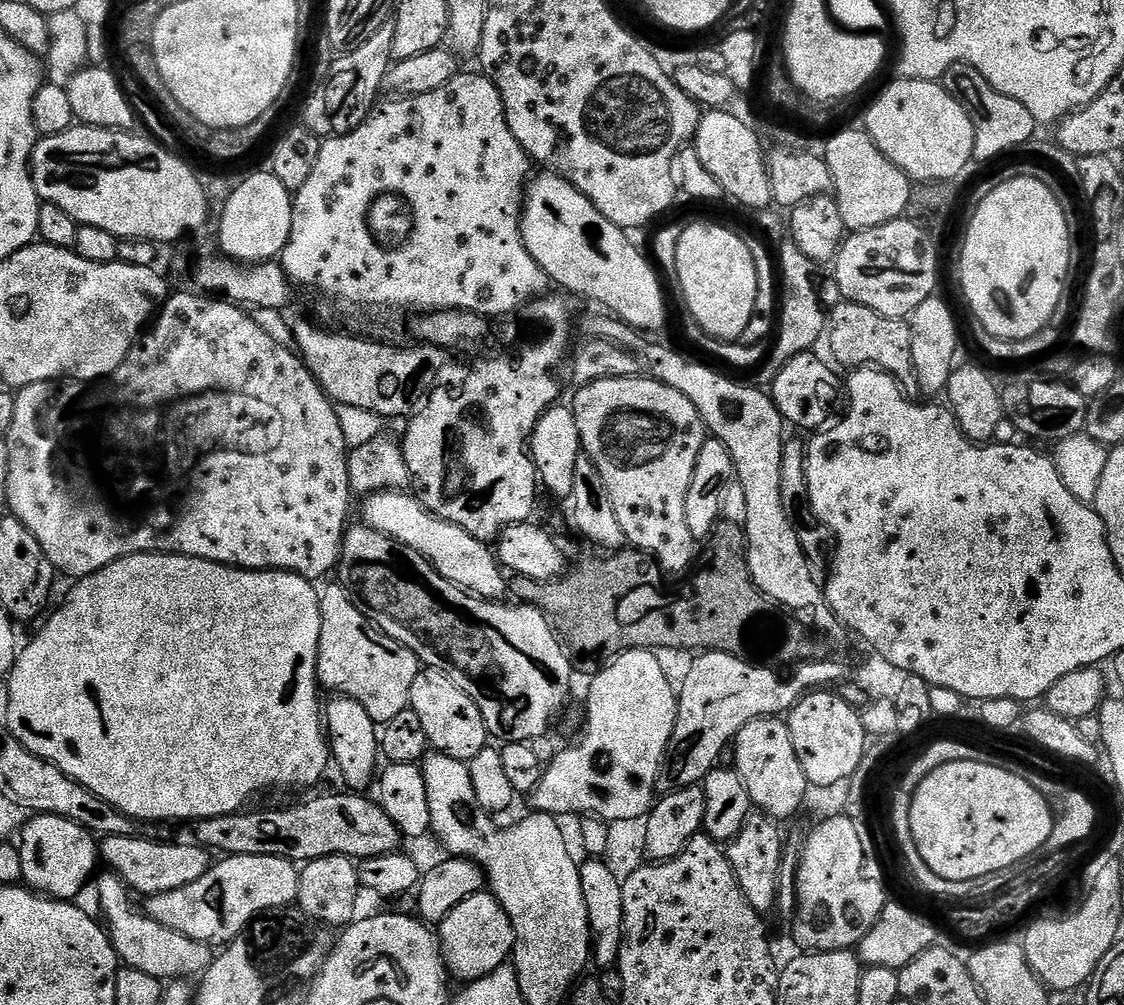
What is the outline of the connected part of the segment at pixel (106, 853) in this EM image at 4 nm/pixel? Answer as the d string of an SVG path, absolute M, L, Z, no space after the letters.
M105 836L98 848L99 859L103 863L105 860L129 889L137 888L141 897L178 890L182 886L198 882L198 878L208 873L210 856L205 849L198 846L178 846L174 842L155 844L152 840L143 840L142 836Z

